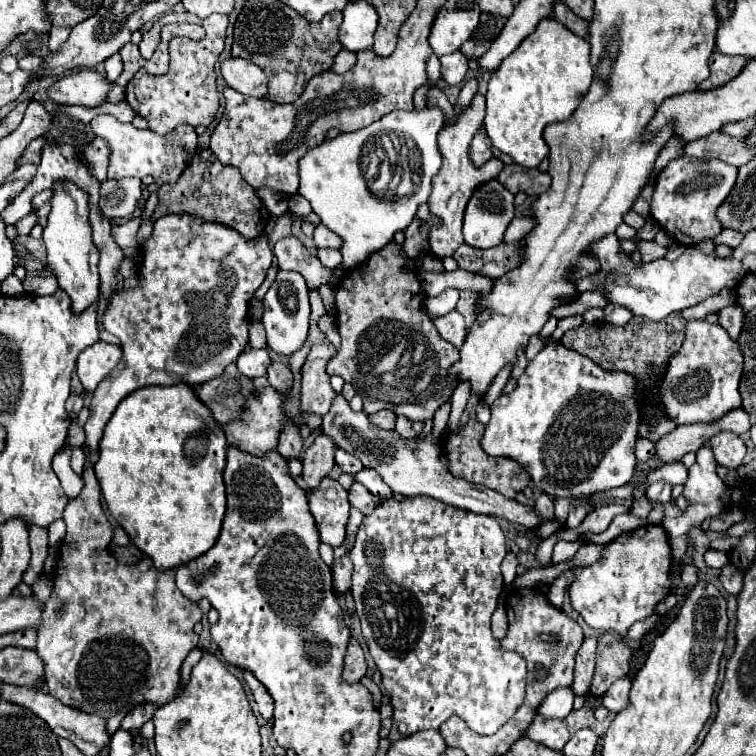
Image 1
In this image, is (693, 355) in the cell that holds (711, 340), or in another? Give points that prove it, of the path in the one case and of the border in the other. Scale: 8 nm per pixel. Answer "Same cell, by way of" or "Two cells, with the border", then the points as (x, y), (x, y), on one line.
Same cell, by way of (699, 342)

